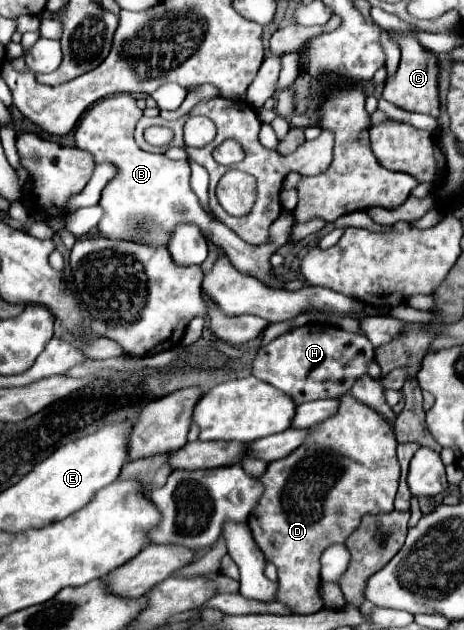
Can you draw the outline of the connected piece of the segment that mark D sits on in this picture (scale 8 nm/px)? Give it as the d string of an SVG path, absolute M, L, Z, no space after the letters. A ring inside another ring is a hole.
M351 394L339 398L339 408L335 416L329 416L321 424L309 428L307 440L295 448L289 456L275 460L267 466L265 474L259 476L265 492L257 502L257 508L249 514L249 528L259 550L275 564L279 574L279 594L277 600L287 604L295 614L313 614L323 608L319 598L319 556L321 552L335 544L345 542L345 538L359 526L361 516L391 512L399 482L399 462L395 456L397 440L393 426L377 410L361 404Z

